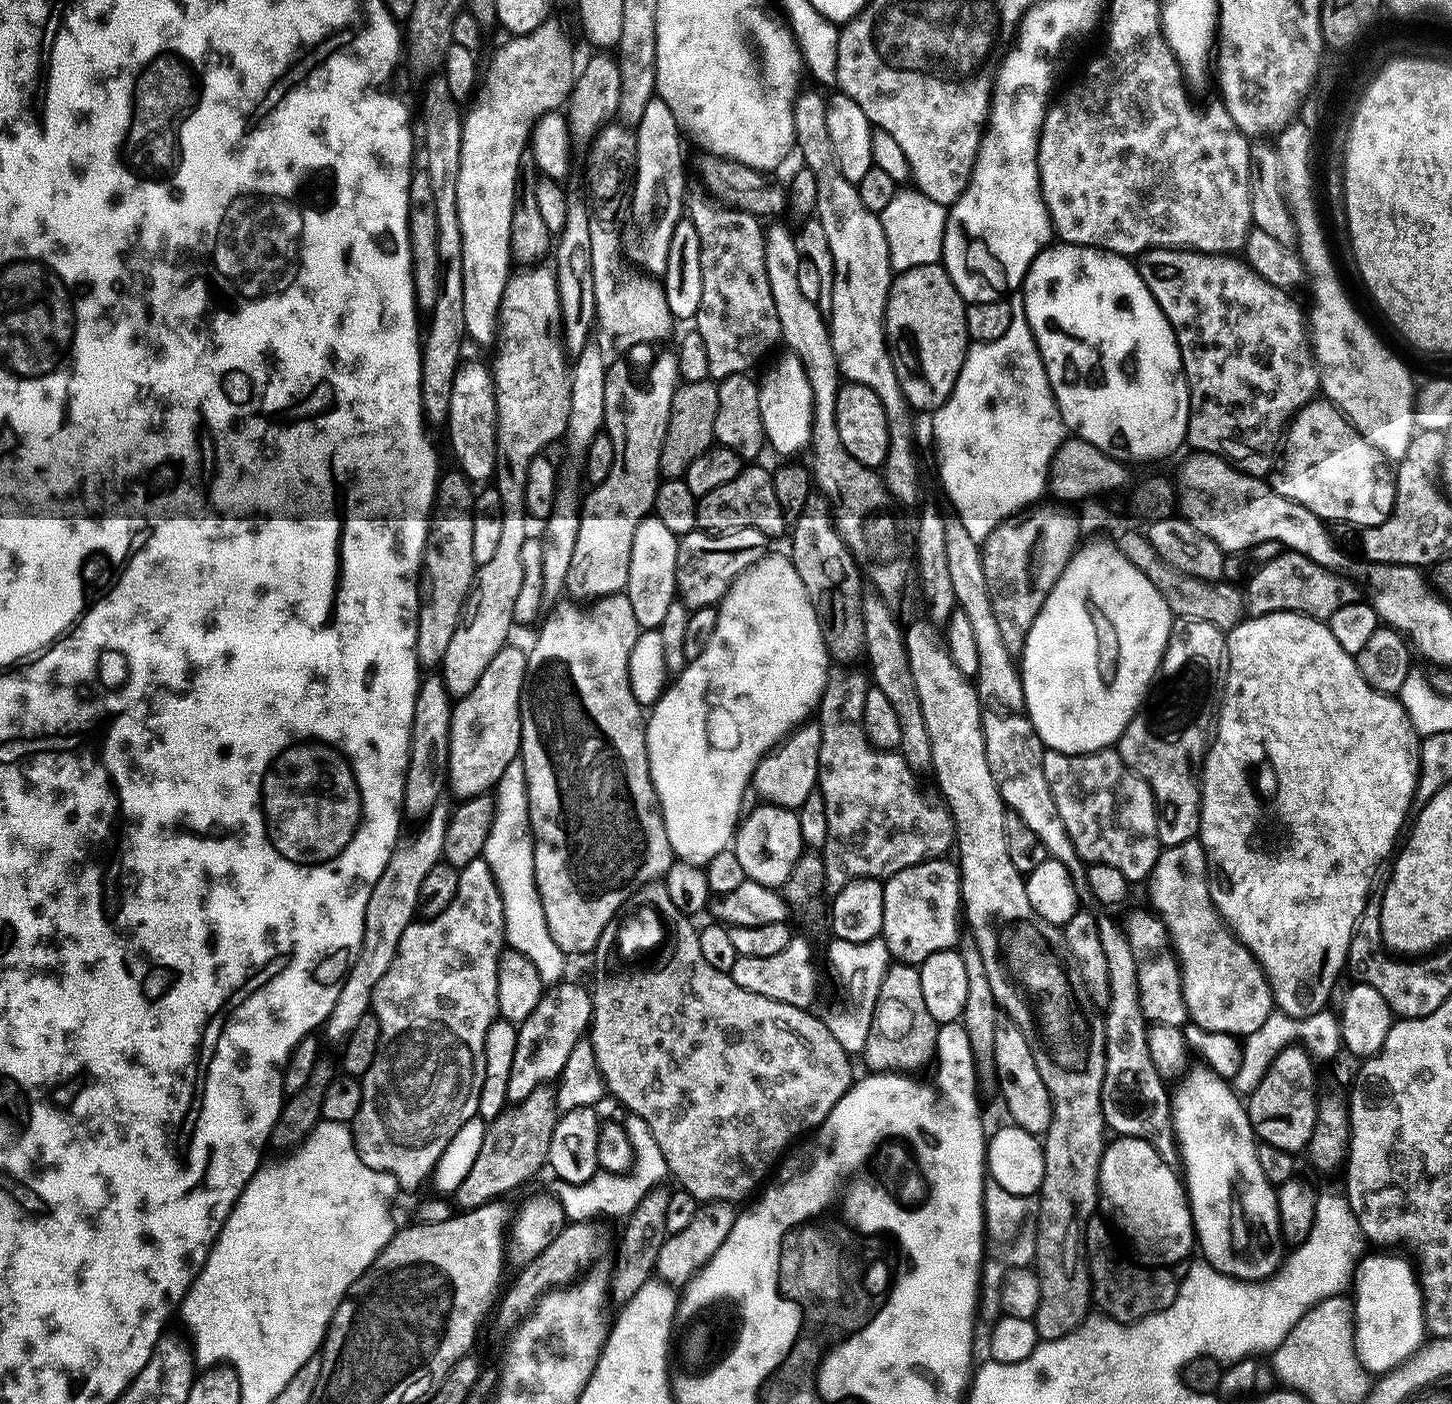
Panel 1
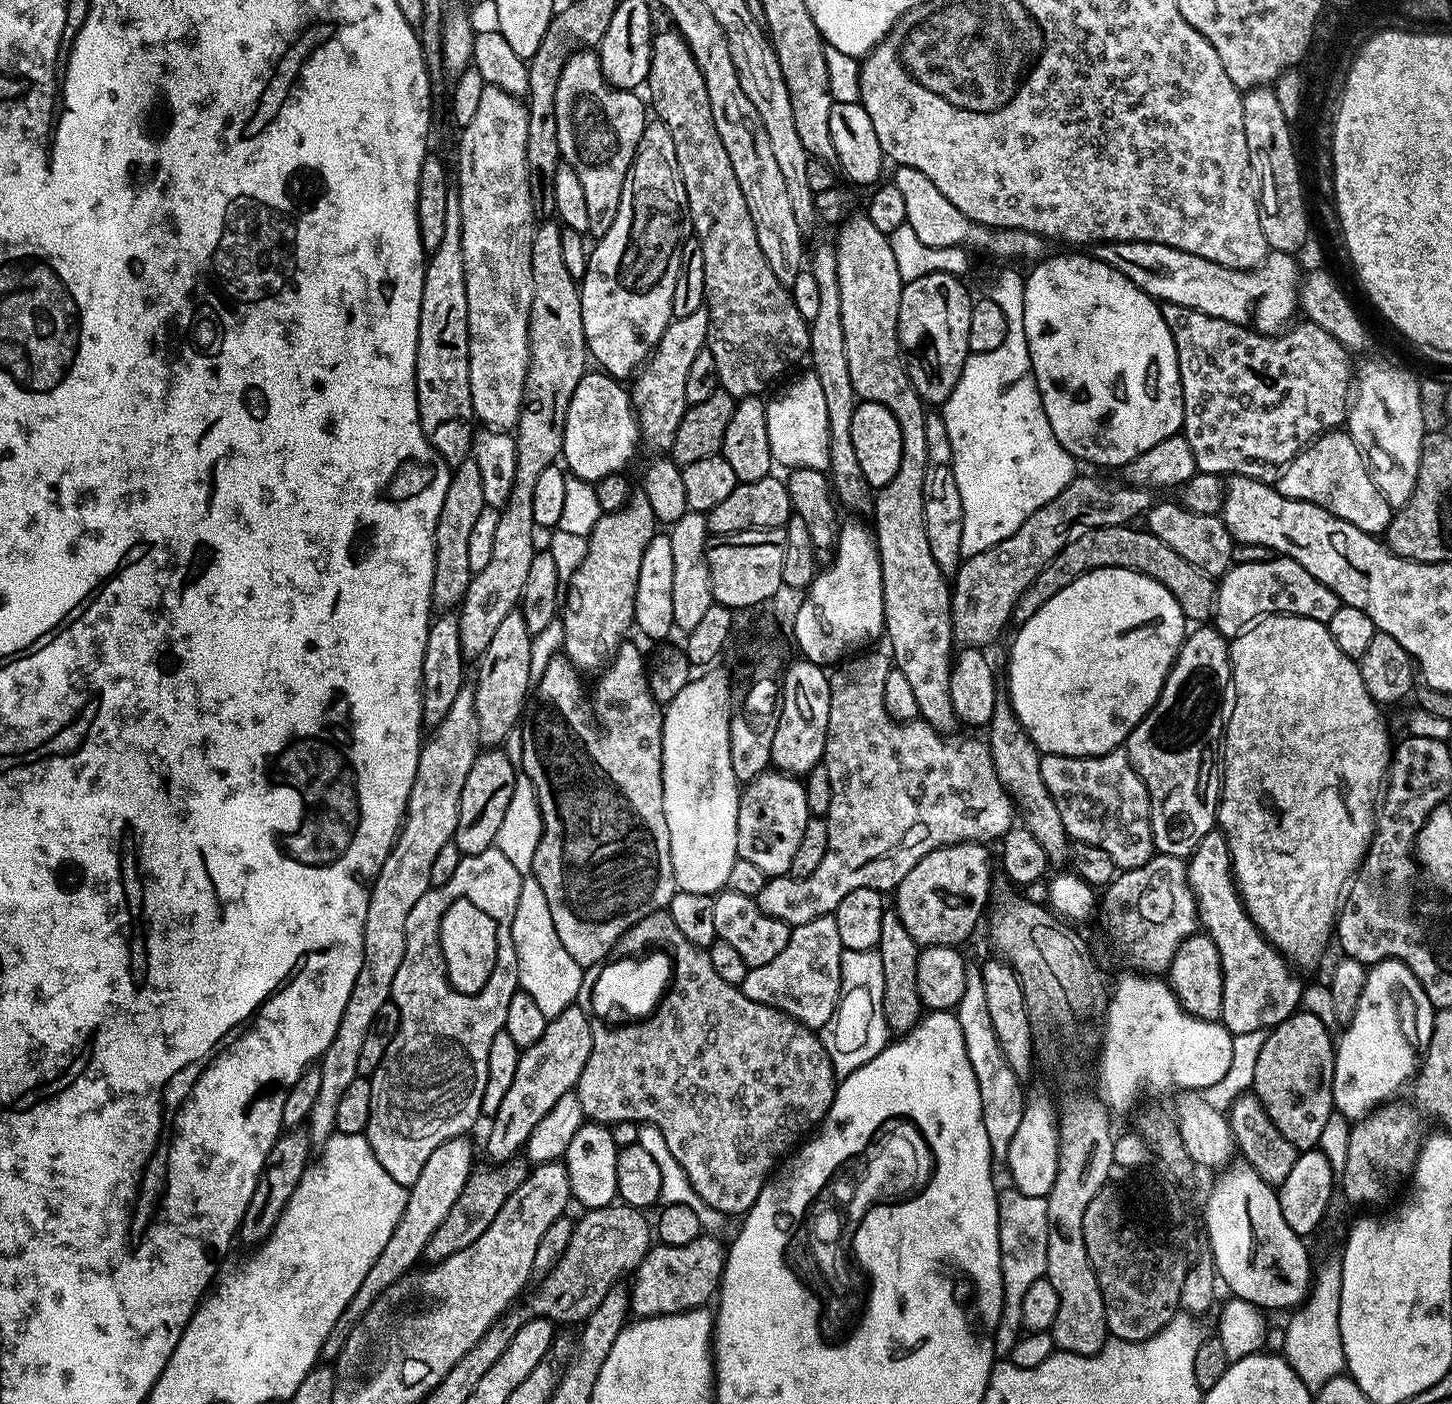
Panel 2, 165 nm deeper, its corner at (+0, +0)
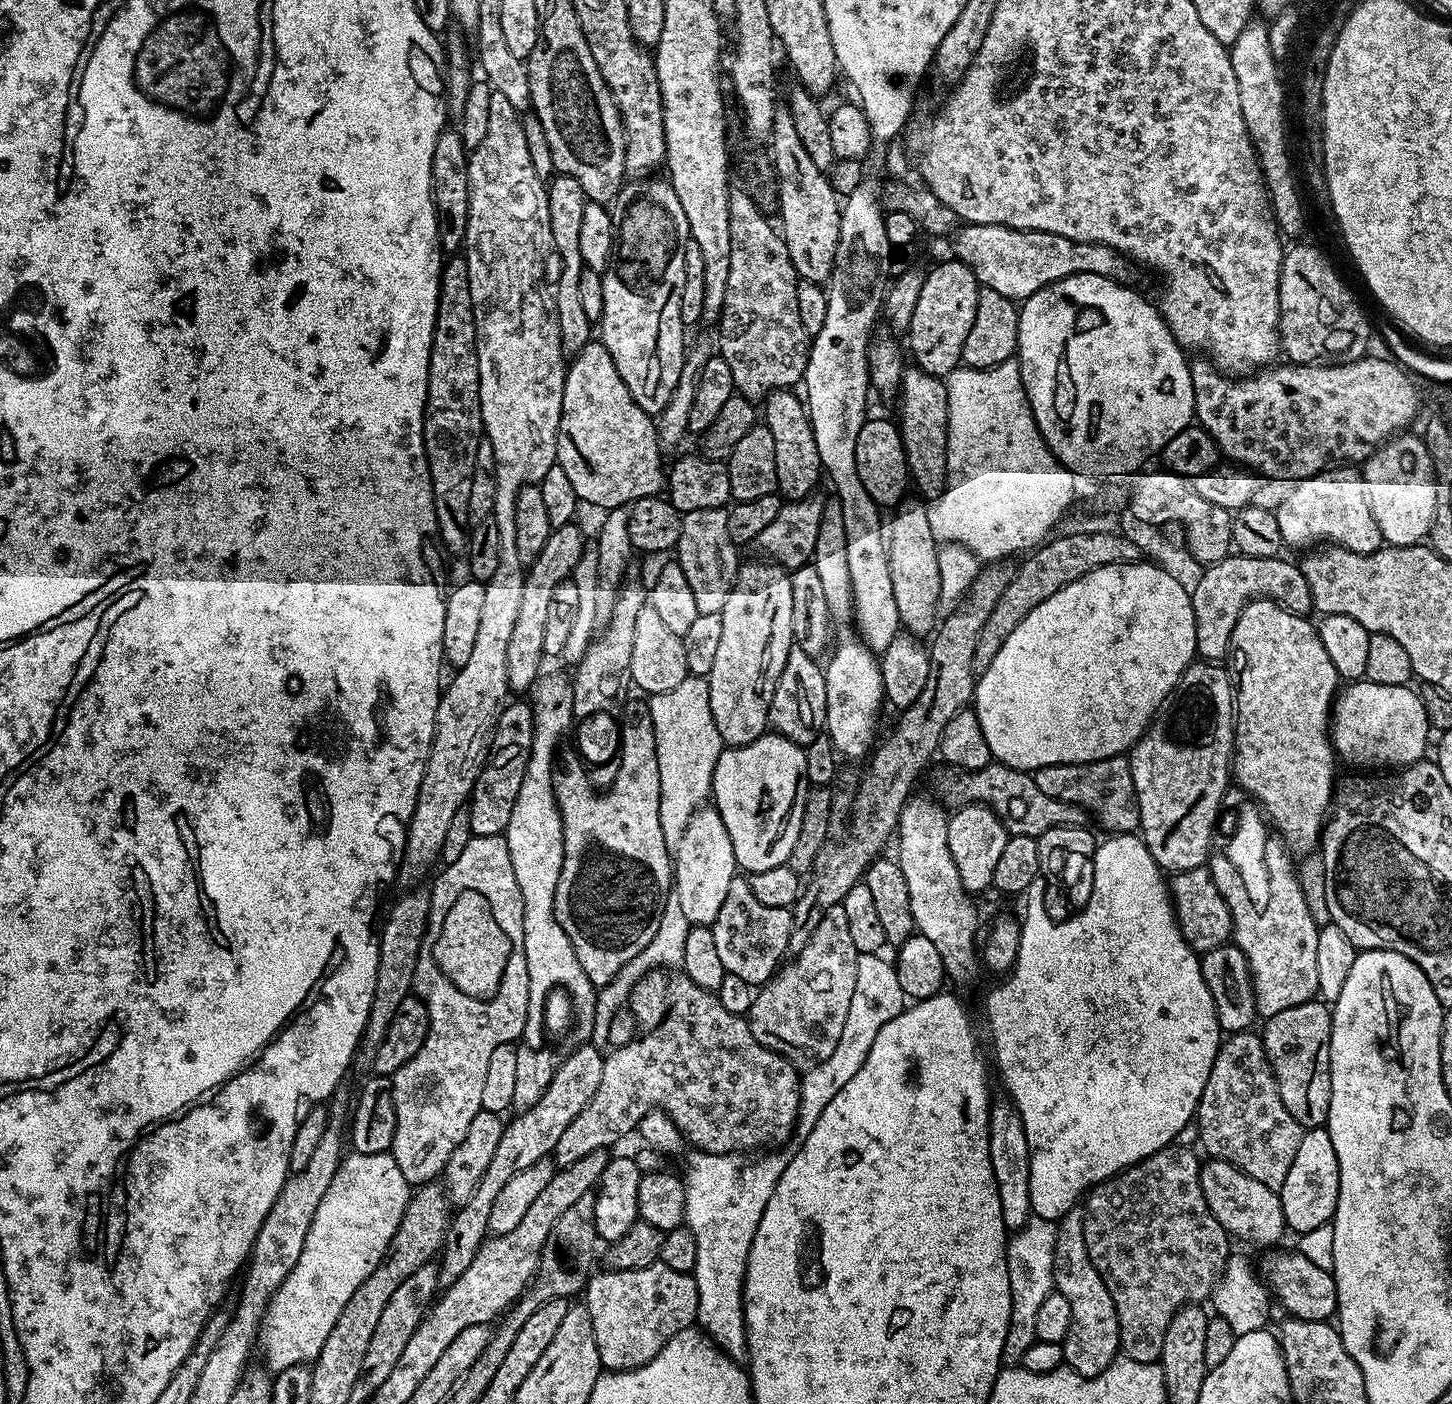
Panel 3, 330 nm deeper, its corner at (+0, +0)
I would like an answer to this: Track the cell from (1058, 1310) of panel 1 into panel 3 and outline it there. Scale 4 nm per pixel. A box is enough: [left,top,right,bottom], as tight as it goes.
[1052,1207,1121,1376]

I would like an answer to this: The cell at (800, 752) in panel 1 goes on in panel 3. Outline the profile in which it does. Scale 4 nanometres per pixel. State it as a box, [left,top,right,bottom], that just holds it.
[769,646,826,746]

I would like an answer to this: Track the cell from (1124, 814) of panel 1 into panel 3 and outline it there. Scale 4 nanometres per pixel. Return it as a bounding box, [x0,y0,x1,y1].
[1034,755,1140,834]

